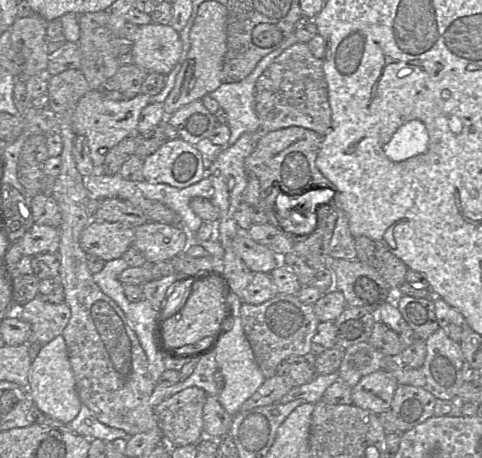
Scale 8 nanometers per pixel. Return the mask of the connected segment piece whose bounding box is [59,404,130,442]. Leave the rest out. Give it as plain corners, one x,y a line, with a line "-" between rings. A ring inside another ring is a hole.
82,404
78,415
70,422
64,423
59,430
69,430
77,435
88,439
101,439
103,441
114,441
117,438
128,441
130,435
121,429
110,427
99,422
93,412

